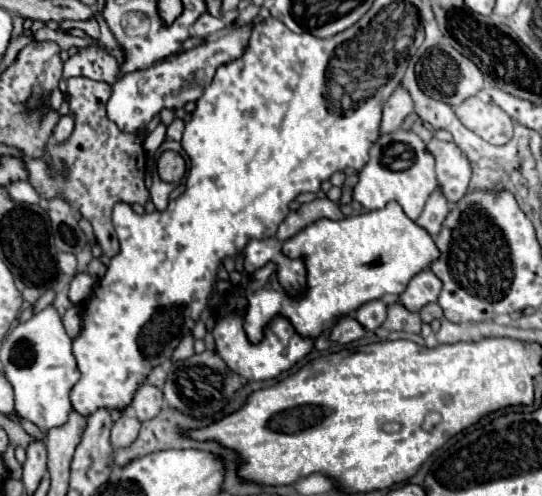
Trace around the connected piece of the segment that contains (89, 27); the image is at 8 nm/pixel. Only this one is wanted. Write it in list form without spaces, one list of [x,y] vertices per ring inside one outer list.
[[[91,16],[89,20],[63,20],[63,22],[61,22],[61,28],[63,28],[63,30],[79,28],[79,30],[83,30],[85,34],[89,34],[91,38],[97,38],[97,36],[99,36],[99,22],[97,22],[97,16]]]

